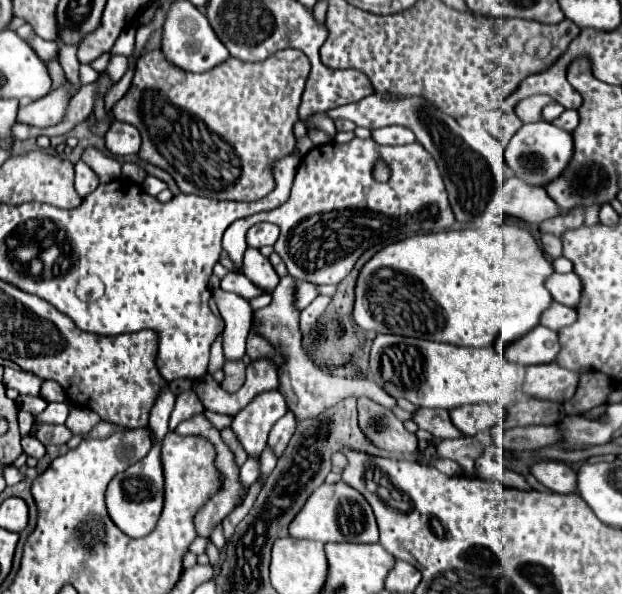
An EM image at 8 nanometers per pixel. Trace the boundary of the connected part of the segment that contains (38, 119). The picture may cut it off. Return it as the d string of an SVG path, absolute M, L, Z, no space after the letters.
M63 88L31 102L29 106L19 106L17 110L17 122L37 126L37 128L47 128L55 126L63 120L65 110L67 110L69 98Z

